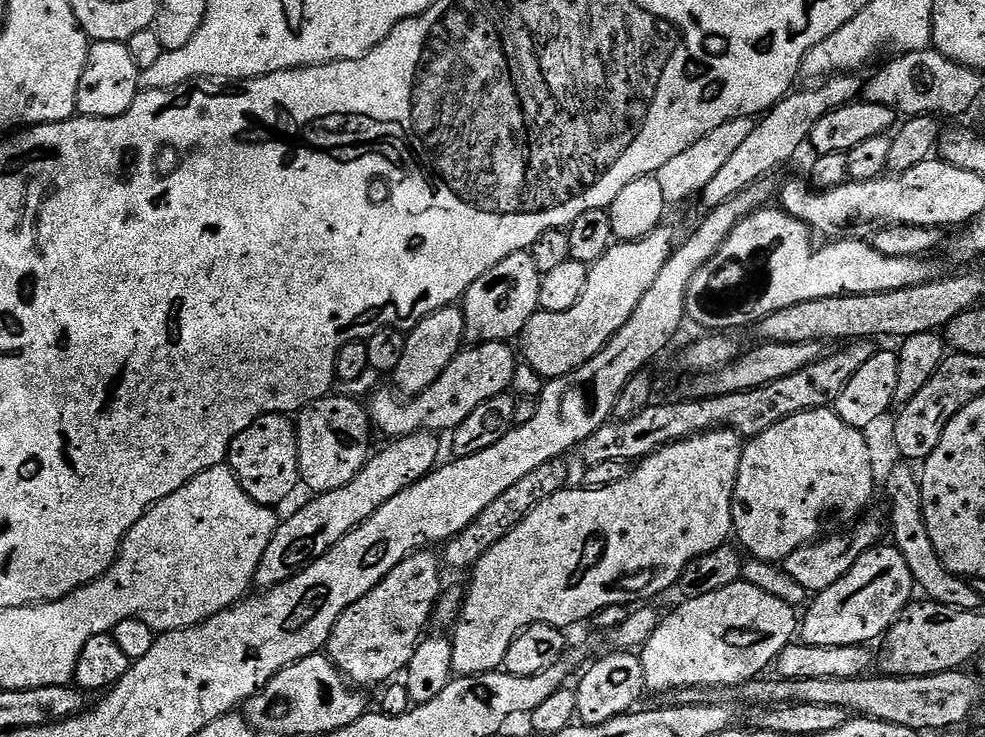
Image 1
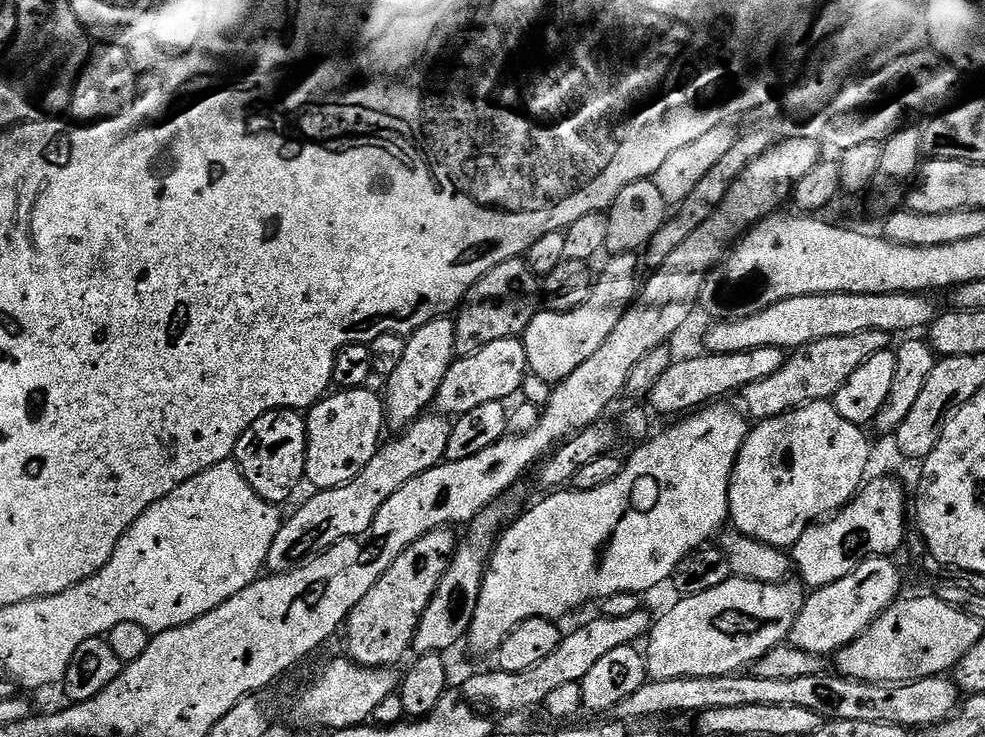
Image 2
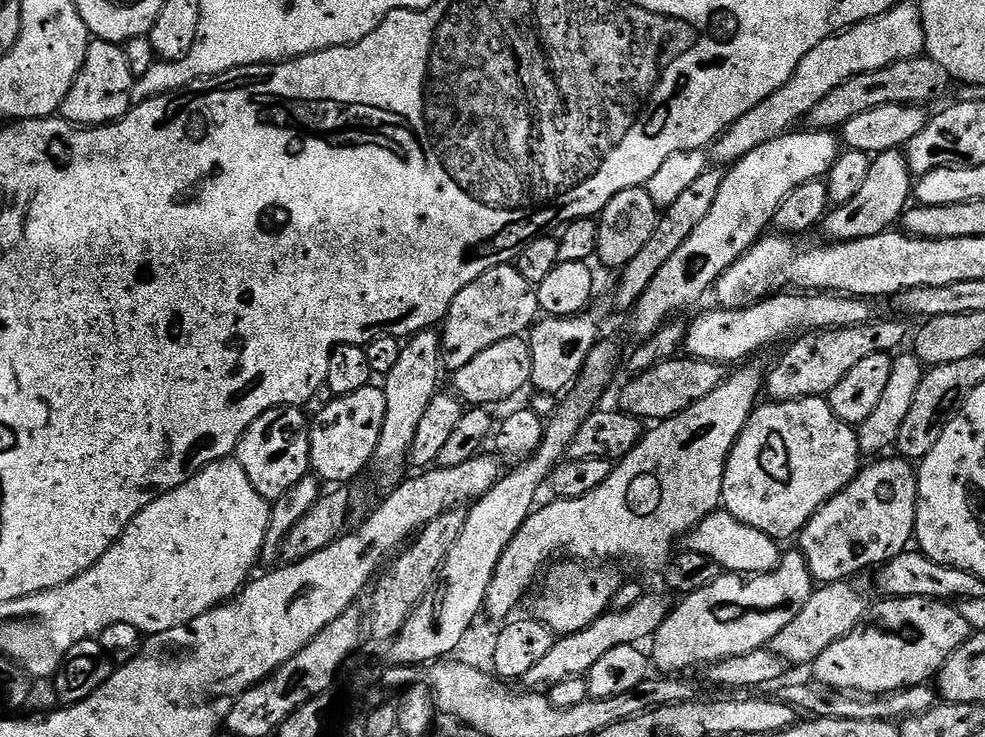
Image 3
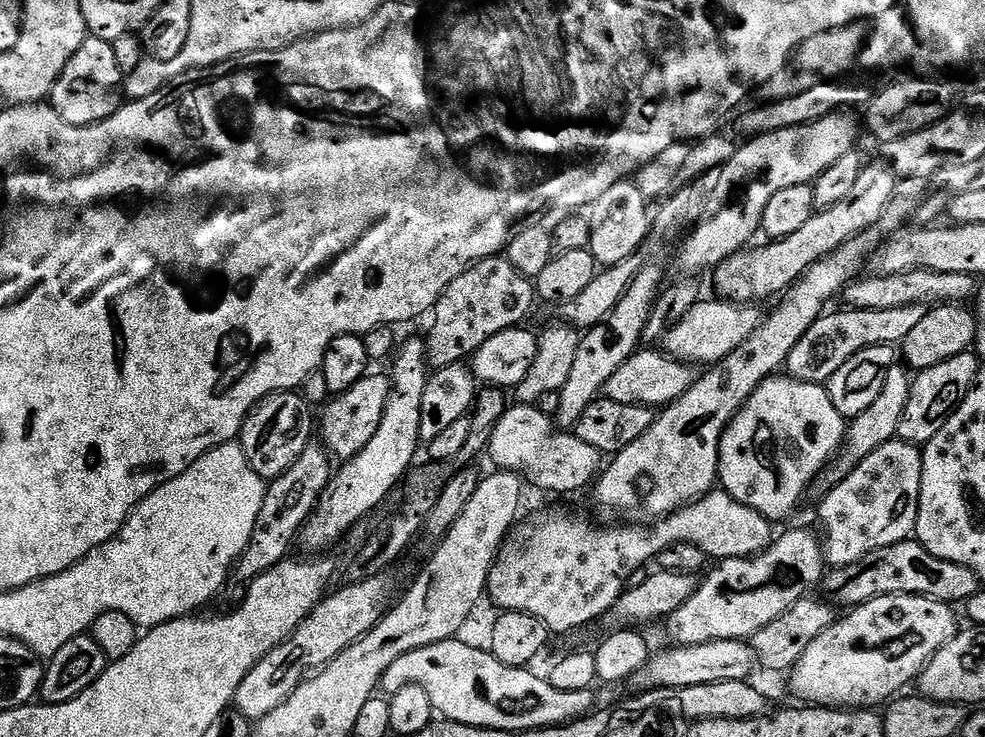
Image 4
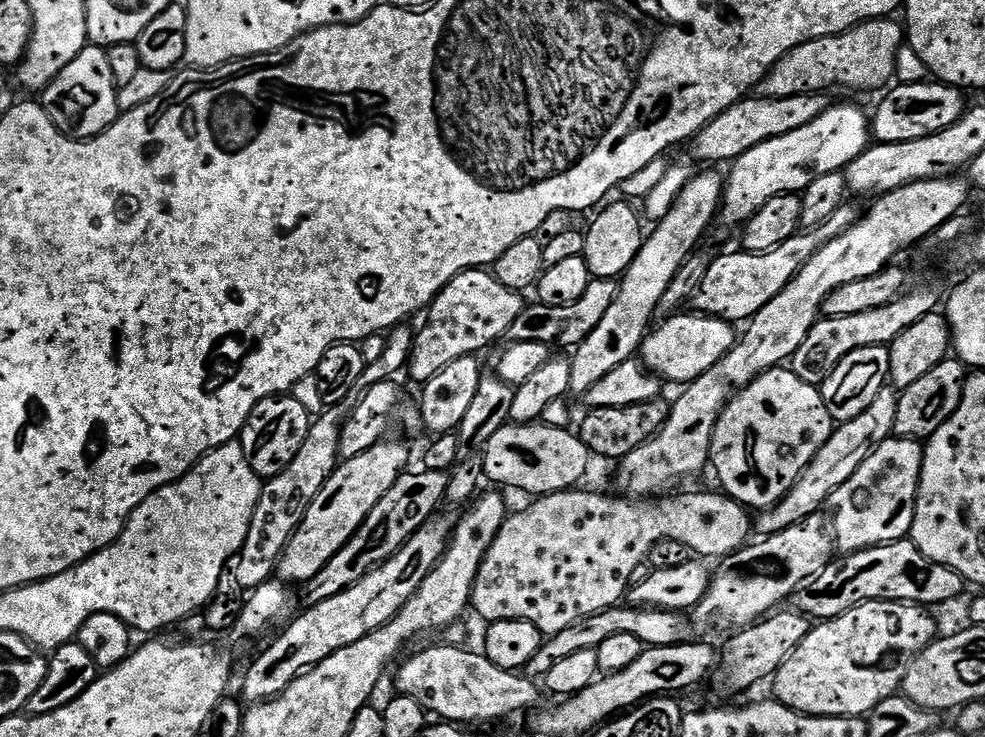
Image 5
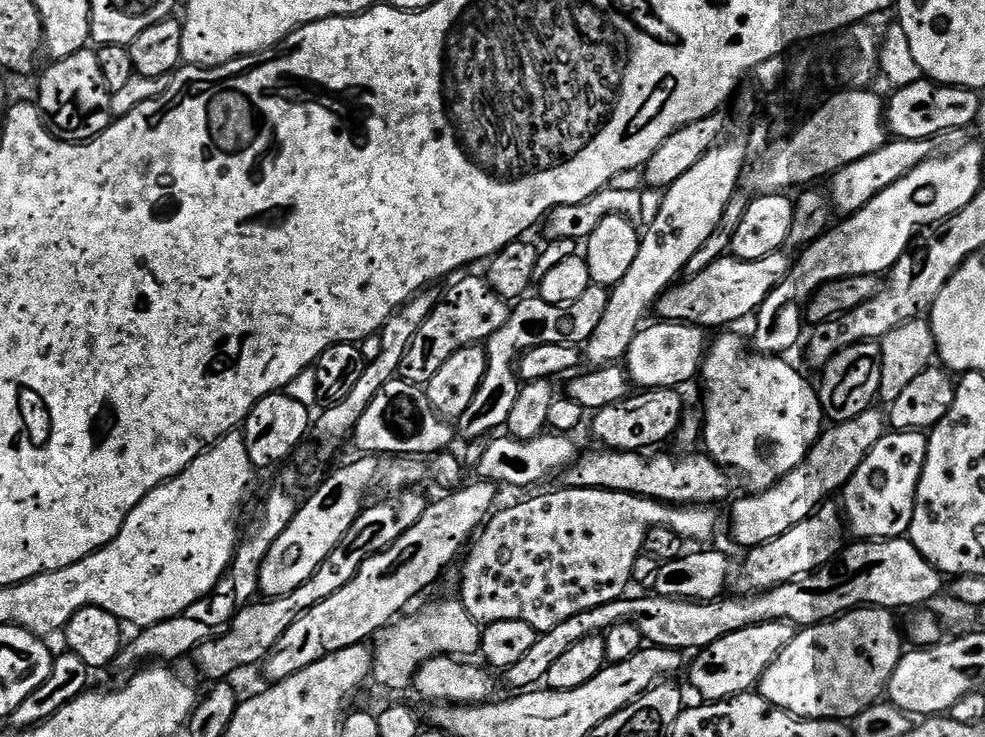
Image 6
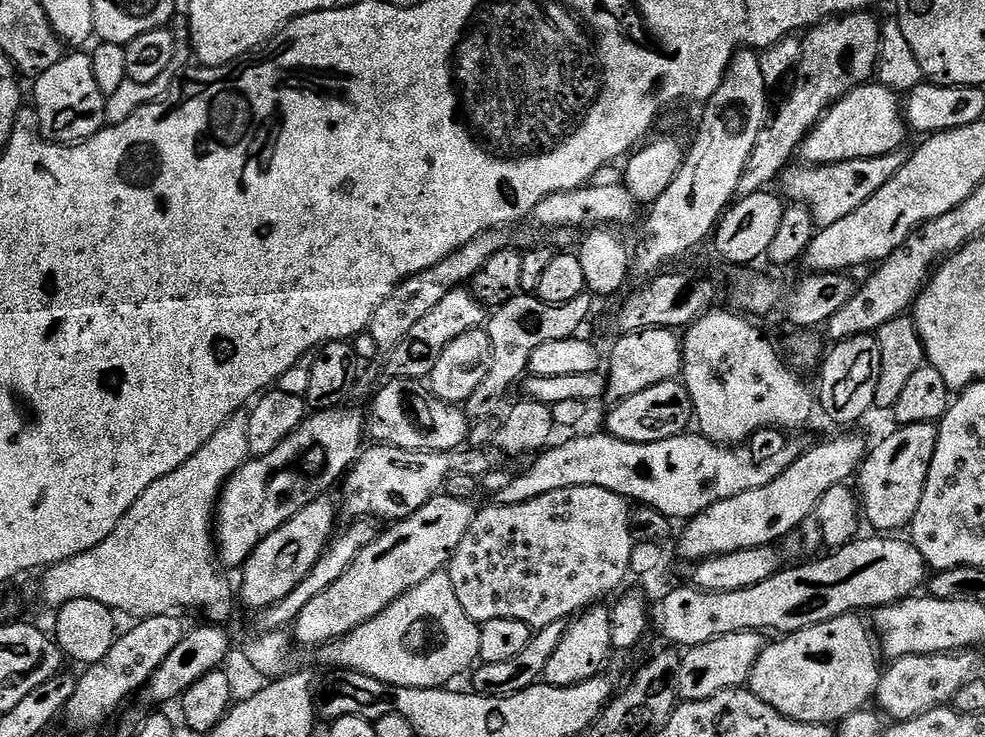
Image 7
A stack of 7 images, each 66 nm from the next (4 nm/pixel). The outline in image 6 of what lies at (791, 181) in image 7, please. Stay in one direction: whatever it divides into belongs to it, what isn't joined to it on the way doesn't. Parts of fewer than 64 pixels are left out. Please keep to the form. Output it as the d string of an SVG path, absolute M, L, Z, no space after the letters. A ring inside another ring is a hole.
M892 138L866 158L842 166L842 170L838 170L830 178L830 184L832 184L830 199L833 209L840 214L851 214L862 210L866 206L866 202L870 202L870 198L874 198L878 194L882 194L882 190L886 190L886 186L894 186L894 182L898 182L898 178L910 174L910 170L914 170L914 166L932 159L937 151L936 144L935 139L897 140Z

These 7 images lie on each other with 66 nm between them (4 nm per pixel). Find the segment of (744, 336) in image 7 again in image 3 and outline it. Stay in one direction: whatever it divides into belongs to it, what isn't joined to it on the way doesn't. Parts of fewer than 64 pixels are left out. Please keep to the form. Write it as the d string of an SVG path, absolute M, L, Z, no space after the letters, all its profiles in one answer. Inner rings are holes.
M811 396L801 400L777 400L775 402L764 402L753 408L742 434L734 442L734 446L728 454L728 461L724 467L724 481L722 482L723 511L734 514L740 522L746 522L748 526L754 526L754 530L762 530L766 535L772 537L777 542L784 542L787 536L795 537L806 526L806 522L816 513L822 505L830 498L834 498L843 488L855 478L856 473L862 467L862 453L860 451L860 437L857 429L853 425L839 420L834 414L834 410L828 405L827 399Z

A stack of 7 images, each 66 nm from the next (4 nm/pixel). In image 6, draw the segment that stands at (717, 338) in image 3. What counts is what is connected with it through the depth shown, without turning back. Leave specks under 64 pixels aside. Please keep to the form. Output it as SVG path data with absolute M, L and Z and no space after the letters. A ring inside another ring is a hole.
M655 321L641 327L624 359L629 381L647 390L650 388L680 388L699 375L707 352L708 337L705 329L696 325Z

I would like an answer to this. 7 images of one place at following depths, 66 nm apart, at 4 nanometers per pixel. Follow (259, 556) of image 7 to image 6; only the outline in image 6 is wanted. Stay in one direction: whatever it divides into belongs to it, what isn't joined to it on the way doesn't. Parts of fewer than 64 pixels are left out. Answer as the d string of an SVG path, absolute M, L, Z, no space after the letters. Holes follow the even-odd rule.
M364 454L353 464L337 470L320 484L320 489L312 497L305 499L296 512L294 522L282 530L278 542L270 550L260 571L260 592L265 597L286 596L298 590L303 583L315 574L322 562L330 557L330 552L338 546L350 526L366 507L364 495L368 492L368 483L376 472L377 457Z

